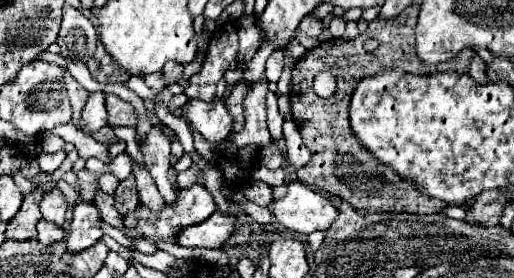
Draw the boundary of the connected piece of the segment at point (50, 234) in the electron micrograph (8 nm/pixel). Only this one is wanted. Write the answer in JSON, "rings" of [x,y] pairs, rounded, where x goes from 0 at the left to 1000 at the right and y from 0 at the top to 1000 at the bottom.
{"rings":[[[80,784],[76,806],[72,806],[72,835],[76,835],[72,863],[76,863],[80,878],[88,878],[88,885],[99,885],[99,878],[107,878],[107,871],[115,871],[115,863],[126,856],[126,835],[123,835],[119,813],[111,813],[111,806],[103,806],[103,799],[91,799],[91,791],[84,791],[84,784]]]}

